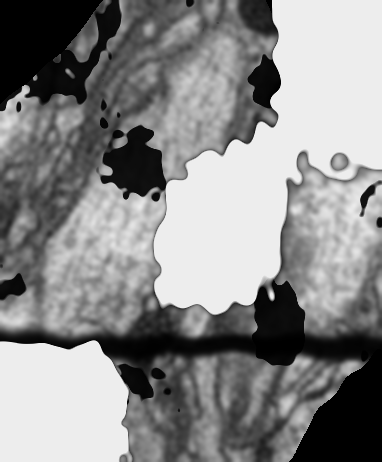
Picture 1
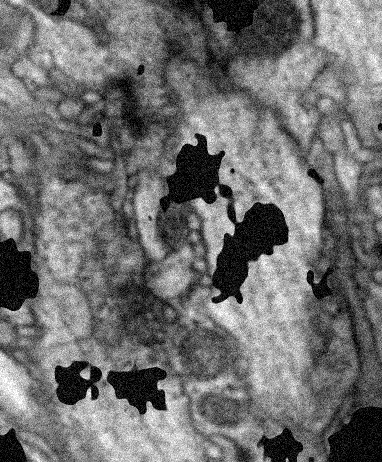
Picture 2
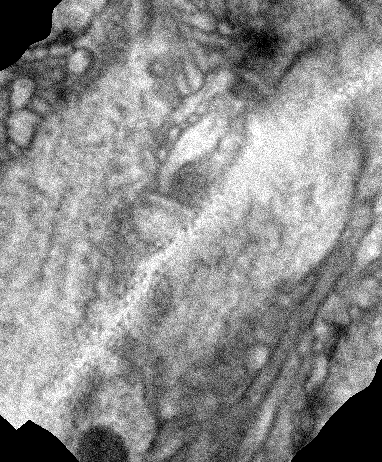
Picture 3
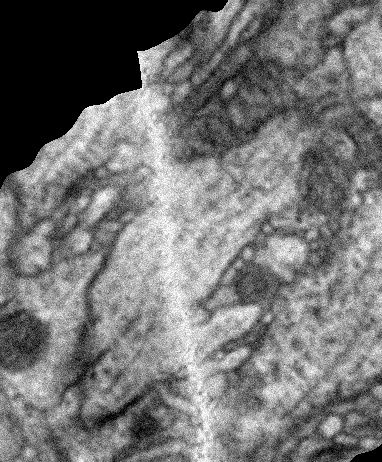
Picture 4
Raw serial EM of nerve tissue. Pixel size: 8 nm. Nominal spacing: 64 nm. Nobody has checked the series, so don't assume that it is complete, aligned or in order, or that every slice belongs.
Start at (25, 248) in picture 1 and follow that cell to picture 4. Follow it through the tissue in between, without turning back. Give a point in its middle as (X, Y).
(78, 242)

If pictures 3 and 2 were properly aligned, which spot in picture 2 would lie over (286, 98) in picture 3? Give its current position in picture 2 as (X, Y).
(181, 103)

